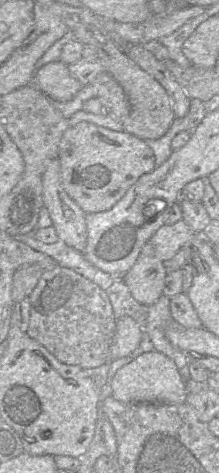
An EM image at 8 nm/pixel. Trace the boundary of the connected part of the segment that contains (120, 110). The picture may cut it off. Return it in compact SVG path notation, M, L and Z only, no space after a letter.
M106 71L99 74L91 83L84 85L71 100L51 100L51 103L68 119L82 110L83 103L90 98L99 99L107 108L107 114L119 122L130 113L130 104L122 86Z

